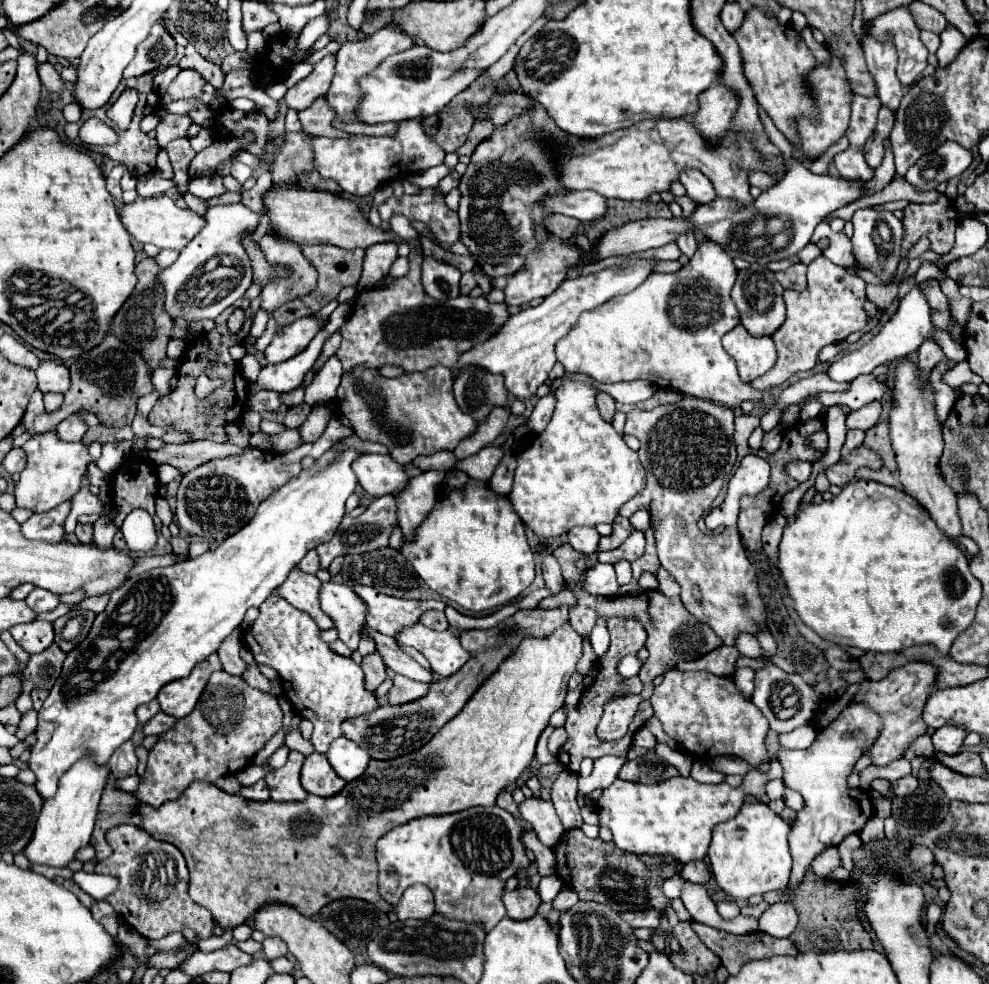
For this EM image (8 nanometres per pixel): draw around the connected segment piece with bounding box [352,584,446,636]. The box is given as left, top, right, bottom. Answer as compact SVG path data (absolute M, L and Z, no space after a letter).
M362 584L352 586L352 590L366 604L366 612L368 612L366 624L386 636L394 636L400 628L418 622L420 614L430 608L432 610L446 608L442 600L396 600Z

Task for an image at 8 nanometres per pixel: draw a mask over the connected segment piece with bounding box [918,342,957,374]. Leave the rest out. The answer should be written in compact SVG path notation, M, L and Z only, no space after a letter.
M928 342L928 344L922 344L922 346L918 348L918 364L920 364L920 368L924 368L926 374L928 374L938 362L942 361L948 362L951 368L957 364L957 362L944 356L942 348L940 348L936 342Z

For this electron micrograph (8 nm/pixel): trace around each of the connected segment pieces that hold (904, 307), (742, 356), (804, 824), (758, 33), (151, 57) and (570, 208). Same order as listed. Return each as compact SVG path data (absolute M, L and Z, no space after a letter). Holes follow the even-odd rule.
M918 288L910 290L902 300L900 300L900 308L896 310L896 314L886 322L886 326L868 342L864 344L860 350L850 352L846 356L842 356L840 360L836 360L834 364L828 366L826 374L834 380L834 382L852 382L856 376L860 374L870 374L876 366L880 364L888 364L896 358L904 358L910 352L914 352L924 340L930 338L932 332L932 320L930 320L930 306L926 302L926 298L922 296L922 292Z
M740 324L724 334L722 344L724 350L736 360L742 382L752 382L754 378L766 374L776 362L776 346L772 338L754 338Z
M862 704L848 706L840 718L822 732L806 750L780 750L780 764L784 766L784 782L804 798L804 808L796 814L788 842L792 854L792 870L789 887L794 889L802 881L812 858L828 846L838 846L846 834L860 832L866 820L872 816L872 798L856 788L848 788L846 778L862 752L876 740L880 732L880 718ZM844 732L852 732L852 738L842 738Z
M760 8L746 12L742 26L732 36L740 46L744 76L746 76L750 88L754 90L756 100L768 112L768 116L774 120L776 128L784 136L788 136L788 140L796 142L798 136L794 130L794 120L798 116L816 114L814 100L810 98L810 92L804 82L804 76L814 66L818 66L816 58L812 58L810 48L806 46L802 36L790 24L780 24L778 20L772 20Z
M156 22L144 42L140 42L134 60L126 66L124 78L142 76L156 68L168 66L168 62L176 56L176 40L164 28L162 22Z
M568 190L566 194L548 196L548 200L544 200L544 208L548 208L554 214L566 214L578 218L580 222L586 222L602 218L608 210L608 204L606 198L596 194L594 190Z

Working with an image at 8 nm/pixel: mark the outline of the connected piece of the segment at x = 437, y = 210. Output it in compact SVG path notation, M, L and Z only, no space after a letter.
M424 188L418 194L404 194L402 198L388 198L380 208L382 222L390 222L392 216L402 214L410 222L422 222L434 236L436 244L450 248L460 240L458 214L444 202L444 194L438 188Z

